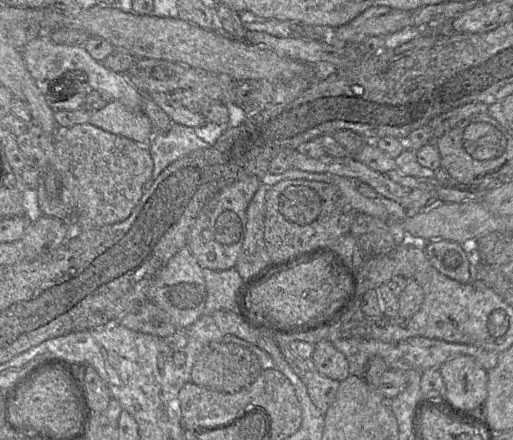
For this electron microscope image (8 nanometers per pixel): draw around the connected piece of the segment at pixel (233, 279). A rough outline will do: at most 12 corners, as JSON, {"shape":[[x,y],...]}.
{"shape":[[236,268],[202,269],[204,315],[234,311],[244,279]]}

